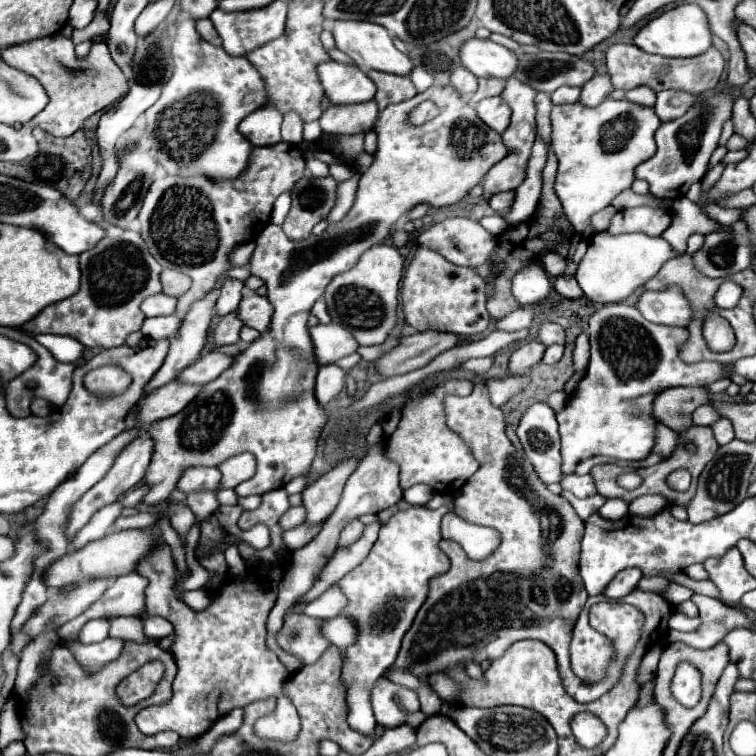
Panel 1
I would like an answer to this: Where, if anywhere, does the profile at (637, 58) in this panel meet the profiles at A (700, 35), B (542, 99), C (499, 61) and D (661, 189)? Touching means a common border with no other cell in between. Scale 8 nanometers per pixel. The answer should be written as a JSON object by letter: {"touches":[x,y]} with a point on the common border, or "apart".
{"A":{"touches":[670,56]},"B":"apart","C":"apart","D":{"touches":[707,89]}}

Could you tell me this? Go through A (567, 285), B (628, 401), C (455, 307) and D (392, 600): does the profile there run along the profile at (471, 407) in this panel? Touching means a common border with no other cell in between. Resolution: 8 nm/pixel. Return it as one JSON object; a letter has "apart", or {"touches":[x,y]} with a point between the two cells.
{"A":"apart","B":"apart","C":"apart","D":{"touches":[425,598]}}

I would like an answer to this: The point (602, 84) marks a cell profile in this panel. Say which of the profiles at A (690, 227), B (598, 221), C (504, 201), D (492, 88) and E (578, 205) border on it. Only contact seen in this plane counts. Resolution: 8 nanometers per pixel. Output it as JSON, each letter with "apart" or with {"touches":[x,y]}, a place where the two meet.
{"A":"apart","B":"apart","C":"apart","D":"apart","E":{"touches":[594,105]}}

